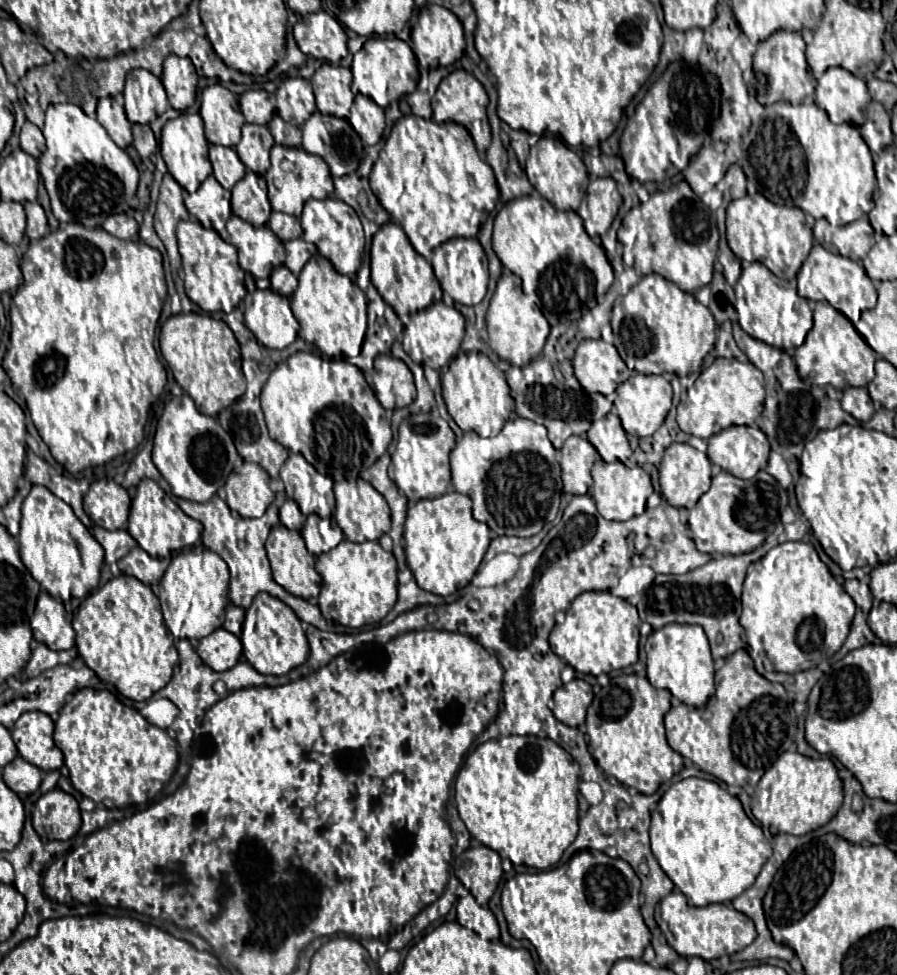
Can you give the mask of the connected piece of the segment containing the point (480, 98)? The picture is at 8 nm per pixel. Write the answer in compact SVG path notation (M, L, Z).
M456 69L452 71L448 77L442 79L442 83L438 85L438 91L432 99L432 109L434 109L434 121L438 123L446 123L446 121L456 121L460 125L464 125L474 143L476 149L480 153L484 153L490 145L490 123L488 123L488 115L486 115L486 107L488 107L488 95L486 89L482 87L482 83L468 71L464 69Z

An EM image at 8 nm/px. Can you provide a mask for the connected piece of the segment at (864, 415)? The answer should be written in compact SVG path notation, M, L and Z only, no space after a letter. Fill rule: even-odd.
M846 387L842 393L842 409L856 421L866 421L874 415L874 405L866 387Z

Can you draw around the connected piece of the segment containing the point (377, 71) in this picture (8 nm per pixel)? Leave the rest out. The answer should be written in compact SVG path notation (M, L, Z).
M370 37L364 47L353 55L351 64L352 83L351 91L362 94L376 101L380 107L386 107L392 99L402 97L404 93L412 93L418 85L418 63L408 47L408 43L397 37Z

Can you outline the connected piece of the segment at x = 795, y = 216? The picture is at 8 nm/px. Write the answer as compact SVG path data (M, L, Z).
M760 193L736 199L726 209L726 237L734 255L742 261L763 263L774 275L787 281L796 277L814 245L812 224L813 219L802 209L774 205Z

